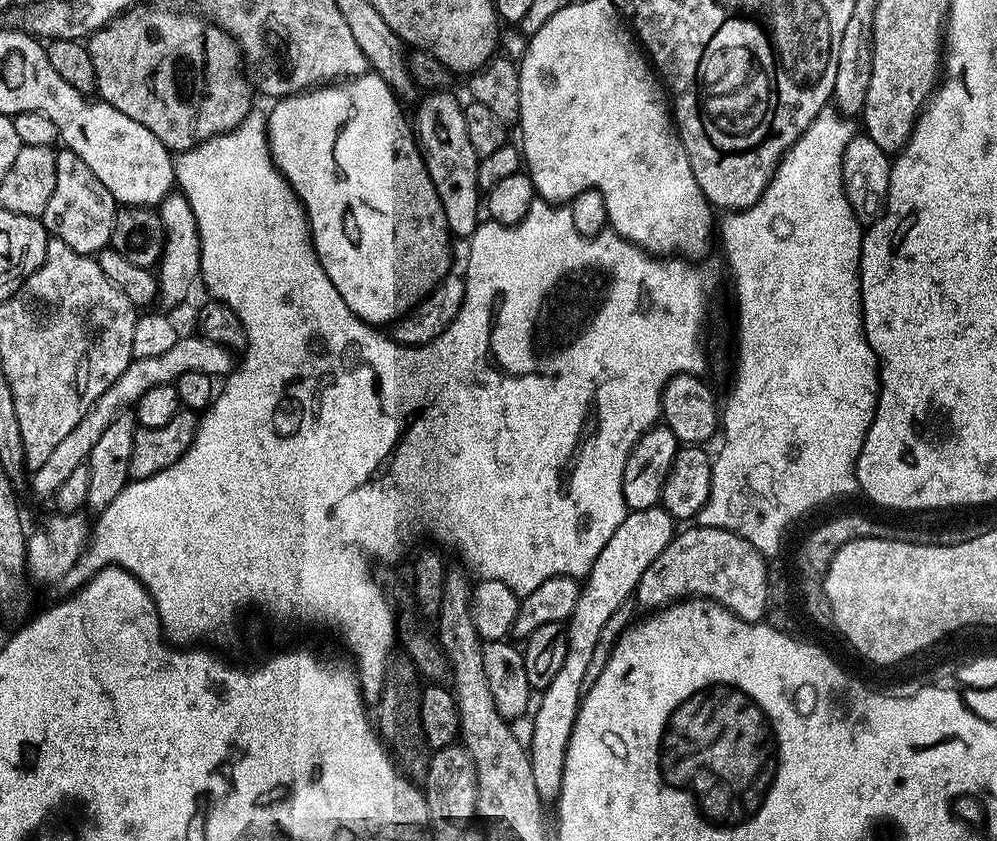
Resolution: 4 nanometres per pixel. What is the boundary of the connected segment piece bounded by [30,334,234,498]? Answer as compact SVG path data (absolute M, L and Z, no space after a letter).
M193 334L193 336L181 335L174 342L174 346L170 346L170 350L157 354L155 358L131 360L126 370L118 374L118 382L114 382L114 386L110 386L110 390L106 390L106 394L102 394L102 398L98 398L98 402L94 402L90 410L86 410L86 418L82 418L82 422L78 422L78 426L70 430L70 435L50 453L50 458L46 458L44 465L38 466L31 473L30 488L32 484L33 494L48 496L48 498L55 497L58 486L62 486L62 481L73 470L85 467L89 454L94 450L94 442L102 438L103 431L114 420L116 414L131 409L138 402L138 398L146 394L146 390L152 389L153 386L175 384L176 379L187 372L206 374L213 378L227 378L234 371L232 359L234 353L231 348L222 346L218 342L210 342L202 335Z

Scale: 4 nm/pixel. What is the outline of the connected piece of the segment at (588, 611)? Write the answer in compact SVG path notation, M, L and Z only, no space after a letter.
M663 506L637 512L629 511L625 515L622 526L618 526L618 530L610 534L610 542L602 546L602 554L594 558L594 566L583 581L578 606L574 606L574 612L566 622L568 630L566 658L558 674L554 674L554 682L550 682L550 686L546 686L539 693L540 701L538 696L534 711L531 713L532 737L526 740L526 747L530 758L530 770L534 770L534 786L544 802L555 801L559 797L562 774L566 766L566 750L576 725L580 701L584 699L586 685L593 671L592 659L595 658L596 647L604 636L604 627L611 622L612 615L627 600L633 599L642 574L646 574L646 566L650 566L650 562L654 562L654 558L658 558L658 554L666 550L673 535L672 515Z

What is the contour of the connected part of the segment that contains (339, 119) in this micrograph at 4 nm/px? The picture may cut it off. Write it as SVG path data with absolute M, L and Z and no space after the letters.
M370 70L364 76L301 90L273 104L272 113L266 116L268 148L276 169L287 178L308 215L312 245L326 278L334 282L334 290L342 294L342 302L359 320L373 326L391 325L408 315L442 277L449 275L452 264L442 202L420 156L413 125L400 109L401 101L392 87Z

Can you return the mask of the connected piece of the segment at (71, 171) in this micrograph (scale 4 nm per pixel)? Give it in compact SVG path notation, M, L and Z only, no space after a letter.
M67 150L57 151L54 194L50 194L50 202L46 202L42 217L49 237L66 242L70 250L83 256L99 254L112 243L117 207L116 199L110 194L110 190L102 186L101 180L90 171L86 162L82 162L82 158L78 158L78 154Z

